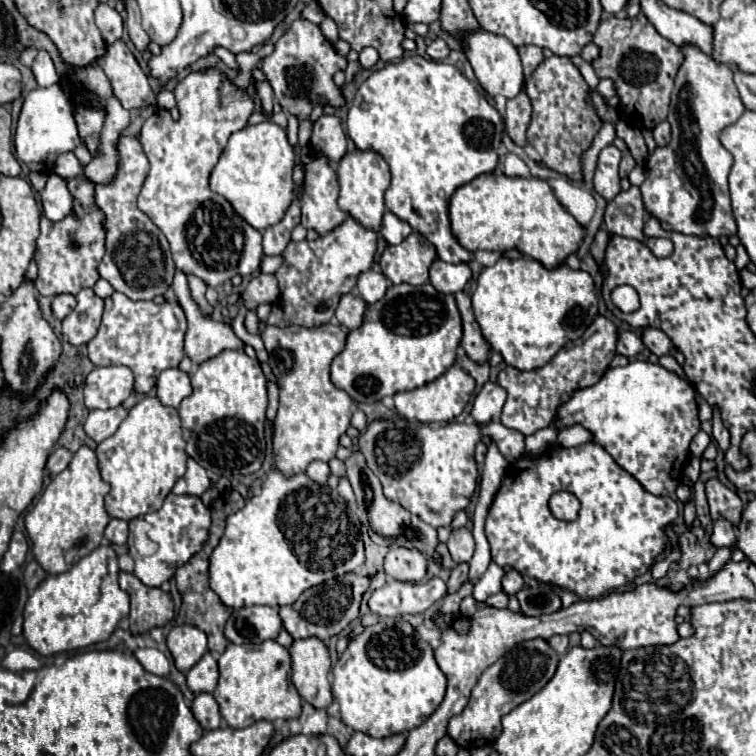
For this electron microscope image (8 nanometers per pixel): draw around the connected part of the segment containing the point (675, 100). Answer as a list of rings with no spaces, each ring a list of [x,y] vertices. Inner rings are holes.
[[[682,43],[678,45],[684,61],[676,73],[674,79],[674,91],[672,91],[672,101],[670,101],[670,111],[668,111],[668,123],[672,125],[672,141],[666,147],[656,147],[656,151],[648,157],[644,165],[646,181],[640,185],[644,207],[650,215],[654,215],[660,223],[662,229],[666,231],[678,231],[684,235],[694,235],[694,237],[730,237],[736,235],[736,221],[732,215],[732,205],[730,205],[730,193],[728,193],[728,173],[732,167],[732,157],[730,151],[720,143],[720,131],[734,123],[746,109],[744,103],[740,101],[738,89],[732,79],[732,69],[728,65],[718,65],[702,53],[696,45],[692,43]]]

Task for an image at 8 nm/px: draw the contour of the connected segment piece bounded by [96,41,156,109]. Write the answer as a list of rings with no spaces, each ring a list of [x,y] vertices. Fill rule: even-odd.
[[[124,41],[108,45],[106,53],[96,63],[110,79],[114,95],[124,109],[146,109],[156,105],[156,93]]]

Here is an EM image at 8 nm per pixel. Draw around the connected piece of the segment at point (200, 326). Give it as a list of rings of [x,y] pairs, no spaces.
[[[178,269],[174,275],[172,289],[188,317],[188,331],[186,331],[186,355],[194,363],[204,363],[226,349],[244,349],[244,343],[236,337],[232,327],[222,321],[204,319],[198,313],[198,305],[192,301],[188,291],[186,275]]]

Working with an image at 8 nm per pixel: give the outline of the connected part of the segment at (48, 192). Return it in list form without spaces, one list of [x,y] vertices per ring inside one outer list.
[[[50,175],[46,181],[46,187],[40,191],[40,199],[42,199],[42,209],[44,215],[50,221],[60,221],[66,215],[72,213],[74,207],[74,199],[68,191],[66,181],[60,175]]]

